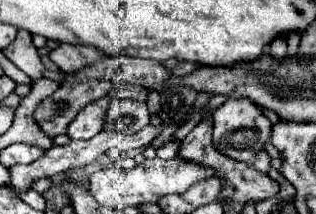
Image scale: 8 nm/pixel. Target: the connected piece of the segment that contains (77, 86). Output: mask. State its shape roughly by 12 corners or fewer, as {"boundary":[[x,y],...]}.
{"boundary":[[111,80],[63,82],[33,112],[49,138],[89,102],[113,90]]}

